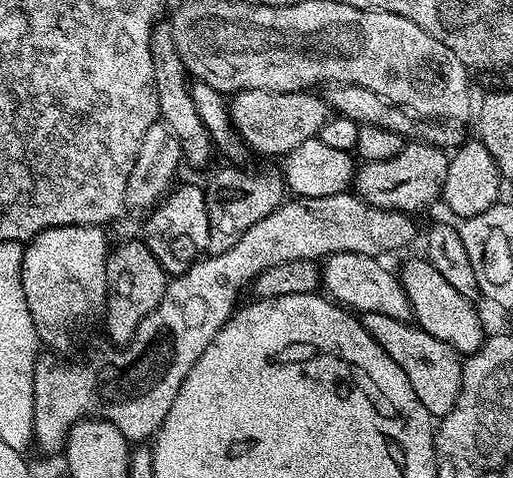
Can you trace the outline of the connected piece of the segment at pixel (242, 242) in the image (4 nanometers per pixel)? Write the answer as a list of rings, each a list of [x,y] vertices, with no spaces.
[[[345,191],[341,194],[329,194],[325,198],[295,196],[294,198],[284,199],[279,207],[271,211],[265,218],[261,218],[261,222],[253,222],[253,226],[249,226],[249,230],[245,230],[245,234],[241,234],[241,238],[237,238],[237,242],[232,248],[225,250],[216,256],[200,258],[196,260],[191,267],[178,273],[178,275],[168,283],[165,298],[161,298],[159,305],[145,318],[141,318],[141,322],[137,326],[133,338],[128,341],[127,344],[111,350],[115,352],[95,352],[88,360],[83,360],[80,364],[66,364],[66,362],[63,361],[66,359],[60,358],[55,354],[40,355],[39,361],[35,364],[35,373],[33,374],[34,443],[36,445],[40,444],[47,452],[62,453],[64,449],[66,449],[67,436],[71,432],[71,427],[74,426],[74,424],[81,423],[83,420],[104,420],[105,422],[109,422],[113,426],[117,426],[117,430],[121,430],[121,434],[128,442],[150,441],[155,433],[158,432],[159,427],[165,422],[165,414],[169,414],[169,406],[173,406],[173,398],[177,398],[177,390],[181,390],[181,382],[185,382],[185,374],[189,374],[189,370],[193,370],[193,362],[197,362],[197,358],[201,358],[205,346],[209,346],[213,342],[213,338],[221,330],[221,326],[225,326],[225,322],[231,317],[232,312],[236,311],[237,305],[240,303],[239,295],[241,295],[246,288],[248,291],[248,289],[254,285],[255,279],[257,279],[265,270],[269,270],[269,266],[281,266],[281,262],[293,262],[294,260],[314,260],[319,262],[338,252],[356,252],[357,254],[383,258],[386,257],[386,252],[395,252],[398,248],[405,247],[406,244],[414,238],[415,224],[411,220],[414,219],[406,212],[392,212],[390,208],[378,208],[372,204],[367,204],[360,196],[356,196],[350,191]]]

